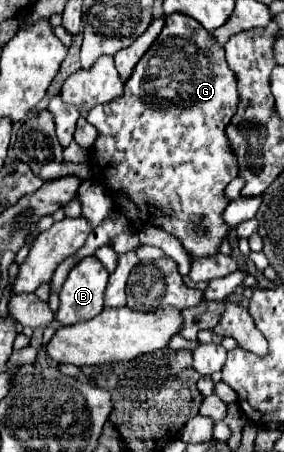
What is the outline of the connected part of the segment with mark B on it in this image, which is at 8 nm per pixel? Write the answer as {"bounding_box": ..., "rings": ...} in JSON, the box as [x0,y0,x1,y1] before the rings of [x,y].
{"bounding_box":[56,256,108,326],"rings":[[[94,256],[82,260],[68,274],[60,290],[60,306],[56,320],[62,326],[94,318],[104,308],[104,288],[108,284],[108,272]]]}

